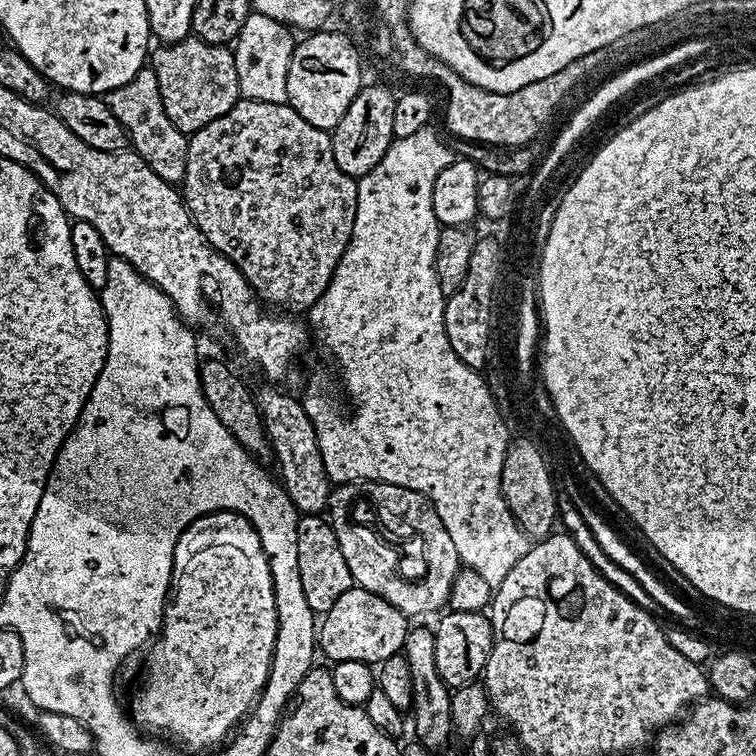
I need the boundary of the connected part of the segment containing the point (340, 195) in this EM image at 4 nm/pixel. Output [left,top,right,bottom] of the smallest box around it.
[182,99,357,314]

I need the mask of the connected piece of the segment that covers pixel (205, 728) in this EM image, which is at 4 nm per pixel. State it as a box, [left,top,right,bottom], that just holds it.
[130,512,277,752]

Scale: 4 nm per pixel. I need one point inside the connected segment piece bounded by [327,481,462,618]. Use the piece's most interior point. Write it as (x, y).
(373, 565)

